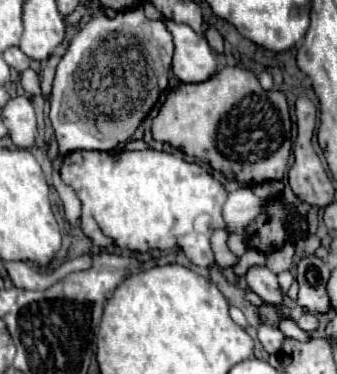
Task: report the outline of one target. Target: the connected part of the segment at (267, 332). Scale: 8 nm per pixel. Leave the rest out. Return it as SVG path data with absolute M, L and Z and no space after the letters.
M260 323L258 325L258 339L268 353L280 353L286 337L278 327L274 327L270 323Z

